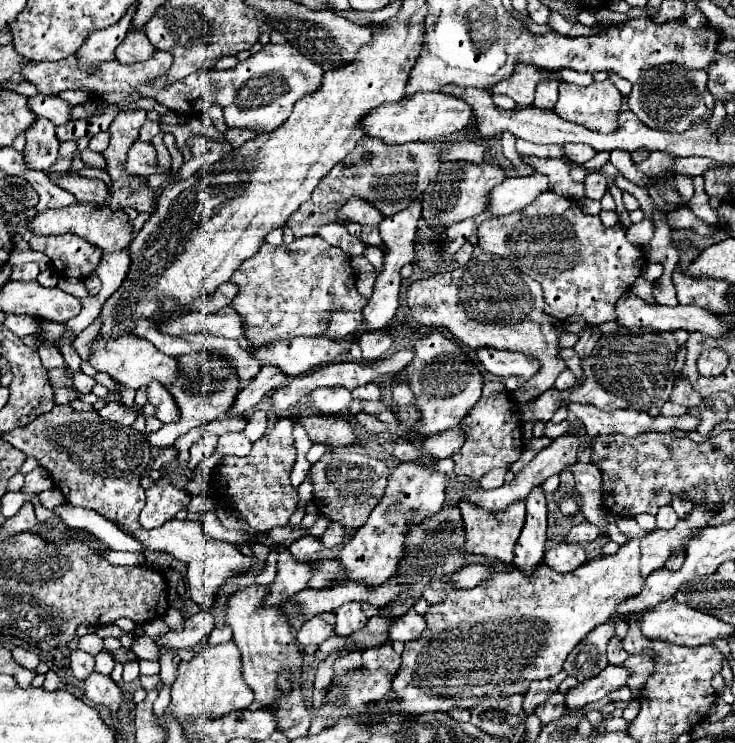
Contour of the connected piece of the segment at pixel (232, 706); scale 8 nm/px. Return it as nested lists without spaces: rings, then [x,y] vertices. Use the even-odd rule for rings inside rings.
[[[230,642],[210,644],[202,648],[192,660],[178,664],[178,676],[172,684],[170,710],[176,718],[190,716],[222,716],[238,708],[248,708],[254,700],[254,692],[242,678],[242,656],[238,646]]]

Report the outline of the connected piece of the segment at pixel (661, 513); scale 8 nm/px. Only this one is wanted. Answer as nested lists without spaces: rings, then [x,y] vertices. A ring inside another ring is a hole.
[[[662,506],[660,510],[658,510],[658,514],[656,514],[656,526],[658,528],[674,528],[674,524],[678,522],[678,516],[676,516],[676,512],[672,510],[672,506]]]

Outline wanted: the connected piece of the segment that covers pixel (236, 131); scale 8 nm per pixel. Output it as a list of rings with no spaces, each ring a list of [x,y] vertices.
[[[228,128],[226,130],[226,138],[228,138],[228,142],[234,146],[234,148],[240,148],[244,142],[248,142],[248,140],[252,140],[252,138],[256,138],[258,134],[256,132],[252,132],[252,130],[240,130],[240,128]]]

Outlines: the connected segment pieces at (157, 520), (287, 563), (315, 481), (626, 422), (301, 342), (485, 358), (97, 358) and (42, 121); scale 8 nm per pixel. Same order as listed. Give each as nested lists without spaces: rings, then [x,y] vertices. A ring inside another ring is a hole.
[[[158,480],[152,488],[146,490],[146,504],[141,511],[141,526],[147,530],[156,528],[186,509],[190,496],[184,490],[174,488],[168,480]]]
[[[280,547],[276,580],[270,584],[270,604],[280,604],[284,598],[304,590],[310,580],[310,568],[304,562],[296,562],[289,550]]]
[[[352,444],[344,448],[326,450],[324,456],[308,472],[308,478],[312,480],[312,486],[314,486],[314,492],[312,492],[314,504],[326,518],[346,526],[348,534],[360,528],[368,520],[372,508],[378,504],[378,500],[384,494],[388,476],[390,472],[386,462],[356,452],[356,446]]]
[[[566,402],[564,406],[568,412],[578,416],[586,432],[594,436],[602,434],[624,434],[624,436],[636,436],[642,432],[670,432],[674,428],[678,430],[696,430],[698,420],[694,416],[684,414],[678,418],[652,418],[646,412],[636,412],[636,410],[612,410],[612,412],[602,412],[594,408],[592,404],[578,404],[578,402]]]
[[[298,336],[290,340],[276,340],[272,344],[250,346],[250,358],[256,362],[272,364],[286,376],[294,378],[314,370],[316,366],[332,362],[342,350],[348,350],[352,340],[334,342],[324,336]]]
[[[490,346],[476,348],[478,364],[496,376],[520,376],[522,380],[530,380],[538,370],[538,360],[530,360],[528,356],[510,352],[510,350],[496,350]]]
[[[120,336],[108,344],[102,340],[94,340],[90,364],[132,390],[146,388],[152,380],[158,380],[164,388],[170,388],[178,380],[178,358],[160,352],[154,344],[138,336]]]
[[[38,118],[26,132],[24,158],[34,170],[48,170],[58,158],[58,138],[54,134],[54,124],[46,118]]]

